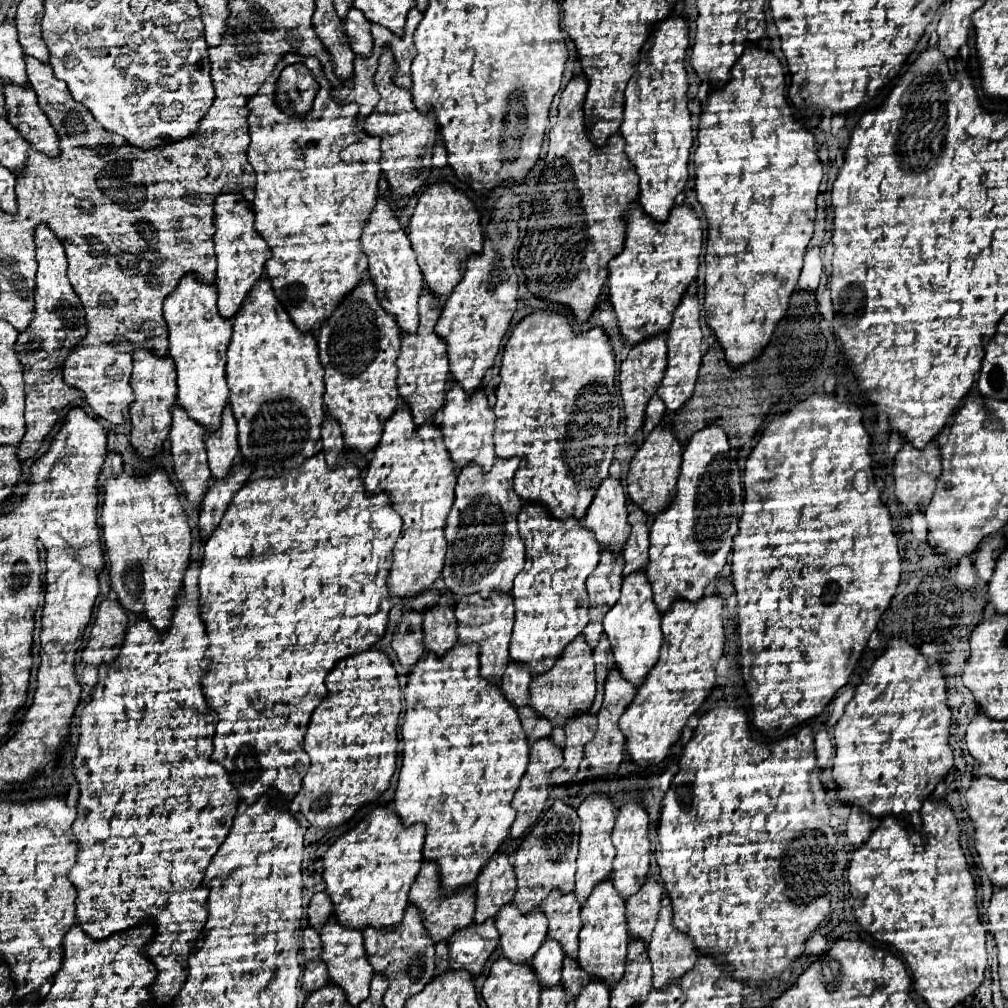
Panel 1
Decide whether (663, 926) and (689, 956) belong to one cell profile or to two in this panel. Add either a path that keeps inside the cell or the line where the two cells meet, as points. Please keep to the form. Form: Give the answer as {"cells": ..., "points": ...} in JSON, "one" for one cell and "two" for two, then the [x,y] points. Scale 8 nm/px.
{"cells":"one","points":[[662,942]]}

